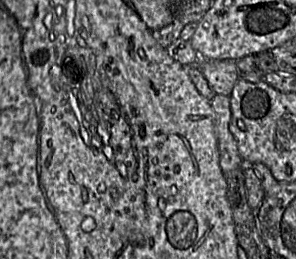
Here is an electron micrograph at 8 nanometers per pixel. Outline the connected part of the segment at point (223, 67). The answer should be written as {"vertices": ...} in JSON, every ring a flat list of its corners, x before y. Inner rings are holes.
{"vertices":[[202,60,200,69,211,89,220,95,230,96,240,78,236,61,232,60]]}

